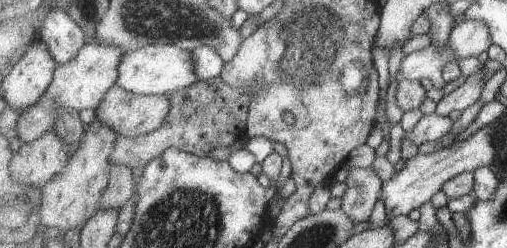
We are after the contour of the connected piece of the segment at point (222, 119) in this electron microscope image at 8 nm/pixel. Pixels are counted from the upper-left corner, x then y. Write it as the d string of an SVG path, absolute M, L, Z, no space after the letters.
M200 79L194 86L186 90L178 90L169 94L172 110L162 128L150 134L137 137L118 135L118 140L111 154L111 164L124 165L130 168L146 168L154 158L162 156L169 148L177 148L190 154L206 157L216 148L232 146L236 142L236 118L226 112L220 96L220 88L224 88L224 79Z

